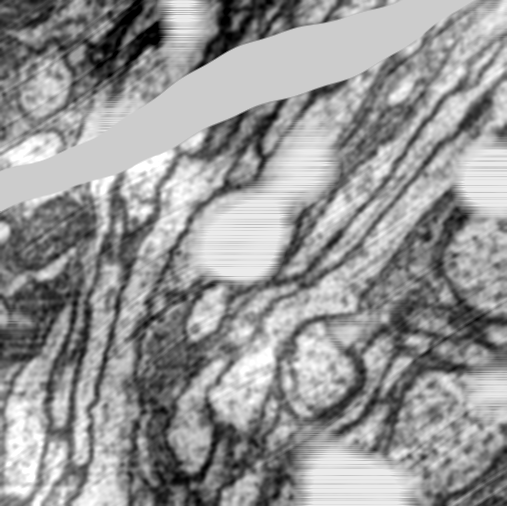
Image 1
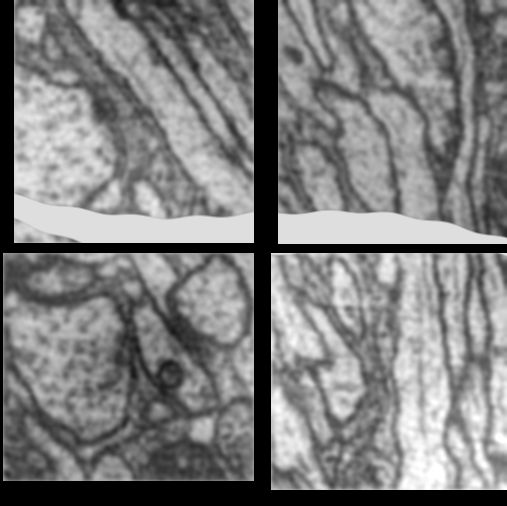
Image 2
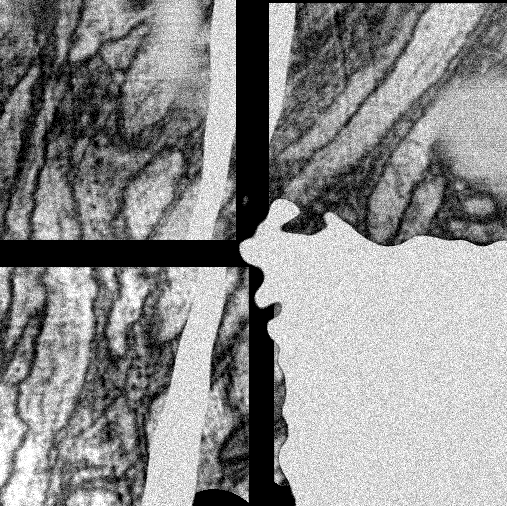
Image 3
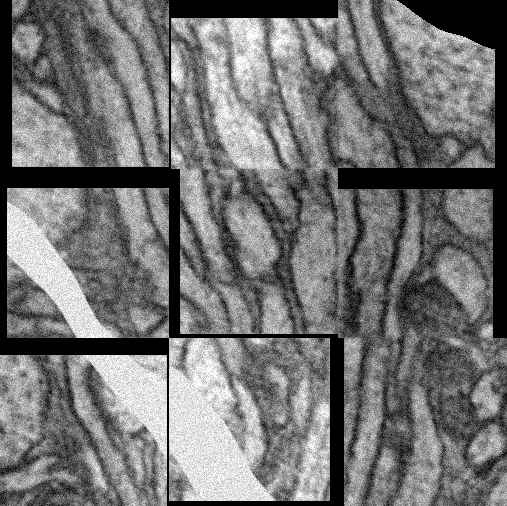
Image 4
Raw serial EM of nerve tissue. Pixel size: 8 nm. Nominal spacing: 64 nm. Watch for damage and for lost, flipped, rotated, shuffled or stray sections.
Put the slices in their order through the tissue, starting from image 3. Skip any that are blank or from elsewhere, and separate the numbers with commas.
3, 2, 1, 4

